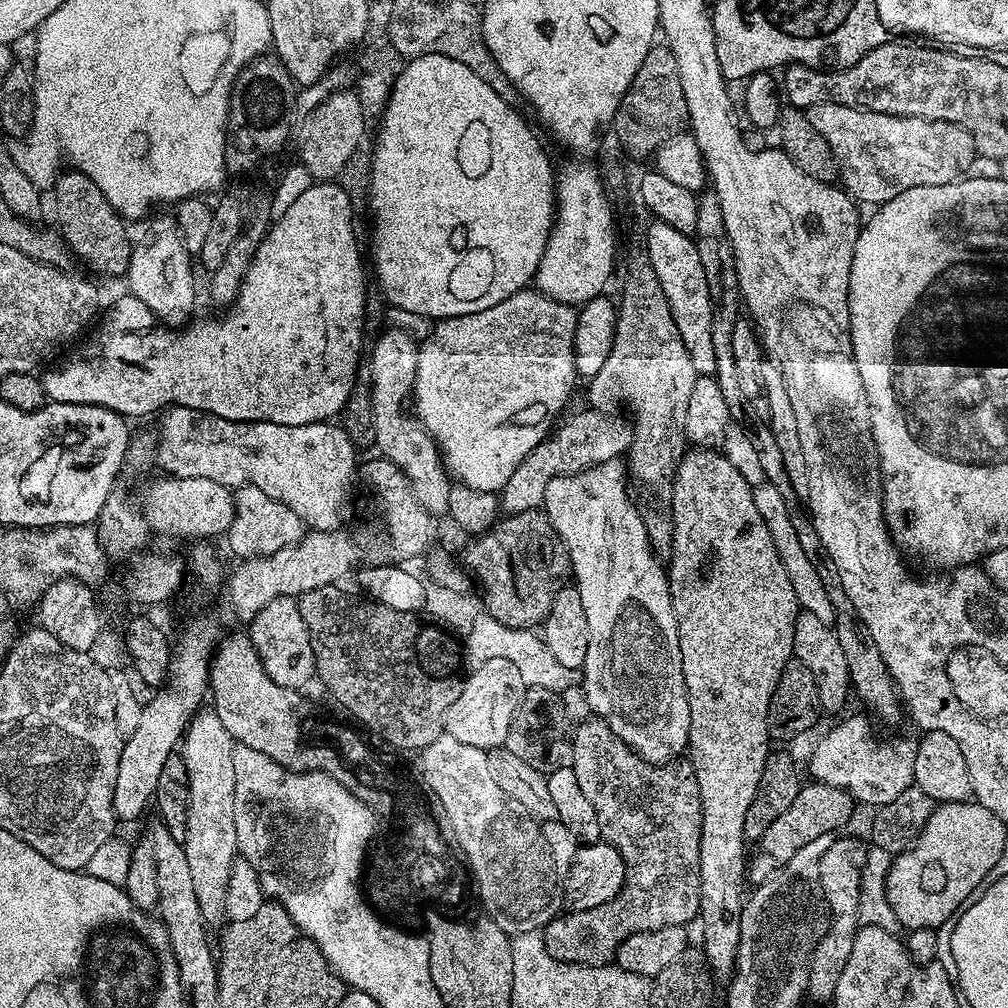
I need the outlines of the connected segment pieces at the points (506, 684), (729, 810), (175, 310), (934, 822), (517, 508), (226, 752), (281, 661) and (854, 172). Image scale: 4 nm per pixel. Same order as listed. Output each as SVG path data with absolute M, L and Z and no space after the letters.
M495 658L473 671L464 681L462 695L450 706L444 719L447 735L482 749L499 748L505 743L512 719L526 691L523 675L506 658Z
M700 446L695 450L685 451L674 478L672 487L672 561L667 561L666 571L668 585L672 595L674 614L678 622L678 638L682 650L682 674L686 682L686 694L690 702L690 730L688 731L687 759L692 765L698 778L698 790L702 798L702 842L700 843L700 915L699 923L704 923L704 944L702 951L712 968L713 977L731 977L736 970L738 958L738 942L742 934L740 915L746 899L746 852L744 856L744 827L746 826L746 810L750 810L750 802L754 802L754 794L758 794L758 786L762 782L762 770L770 751L770 733L768 730L768 707L774 694L774 686L778 686L778 678L782 670L793 659L794 626L796 618L802 611L802 606L796 600L794 586L790 582L790 574L786 574L786 566L782 566L782 558L774 546L774 538L770 538L770 530L766 530L766 522L762 514L758 514L758 506L754 506L753 485L739 473L728 460L723 451L711 452L711 447Z
M156 220L152 224L152 237L145 244L137 243L133 247L126 273L127 291L137 296L161 325L183 325L189 319L188 311L196 304L196 276L192 273L192 264L194 268L193 257L184 244L177 221Z
M975 795L962 800L945 799L934 802L931 813L925 817L925 823L911 844L890 853L889 867L882 881L885 901L895 915L900 929L904 932L924 932L927 928L936 930L942 921L951 917L956 911L956 903L967 895L986 866L993 861L1003 837L999 823L1000 820L994 818L994 814L990 814L990 810L986 810L986 806L982 806Z
M587 410L572 416L564 425L548 433L541 444L510 474L506 486L499 493L499 507L505 513L525 512L540 508L544 503L546 486L556 476L569 476L575 472L587 472L589 468L604 464L607 460L623 457L632 447L633 425L624 420L615 420L604 410Z
M201 710L188 723L188 730L182 737L182 755L186 762L188 775L188 813L186 814L186 839L183 840L186 850L186 863L190 865L194 894L198 894L198 906L202 910L204 923L209 926L223 925L226 917L224 903L228 893L228 883L232 865L238 859L236 847L236 827L234 826L234 754L237 745L232 739L230 730L222 724L215 710Z
M293 597L274 598L274 602L262 606L260 613L250 621L250 635L266 674L270 674L278 686L300 690L308 679L313 679L316 659L310 646L310 630L306 630L300 605Z
M833 103L815 104L807 109L807 113L810 126L814 126L814 130L818 130L818 134L822 134L826 142L830 142L830 148L839 166L839 177L842 180L844 178L844 191L861 205L885 204L890 202L890 198L898 198L902 190L914 190L914 186L949 184L952 180L961 179L969 171L967 168L971 166L972 160L977 159L974 138L970 138L970 134L962 130L962 126L950 122L891 116L885 112L871 112L866 108L851 108L846 104Z

